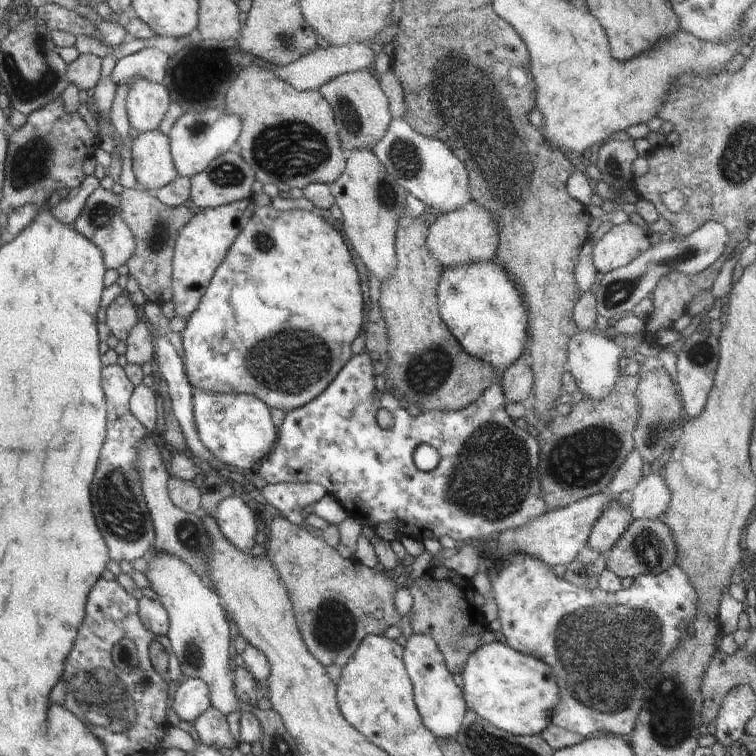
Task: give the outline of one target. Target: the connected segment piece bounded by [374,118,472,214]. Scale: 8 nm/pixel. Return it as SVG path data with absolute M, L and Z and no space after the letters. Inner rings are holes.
M404 118L393 120L385 138L374 146L374 154L394 180L404 186L406 192L442 214L454 212L472 200L472 196L468 198L466 170L458 156L452 153L444 141L425 137Z

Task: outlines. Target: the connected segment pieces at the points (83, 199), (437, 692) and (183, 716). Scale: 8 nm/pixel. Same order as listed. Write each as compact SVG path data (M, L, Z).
M86 175L85 181L81 187L74 188L72 194L64 198L56 207L51 209L52 214L63 224L73 226L78 216L83 212L90 194L99 187L101 187L99 180L93 175Z
M413 633L411 636L405 649L405 668L414 684L416 710L434 737L442 738L442 740L456 738L464 726L464 719L468 711L462 689L454 682L453 674L449 671L445 663L445 656L442 656L436 641L426 637L426 634Z
M188 676L182 680L174 694L174 708L180 721L194 723L198 716L211 706L206 682Z

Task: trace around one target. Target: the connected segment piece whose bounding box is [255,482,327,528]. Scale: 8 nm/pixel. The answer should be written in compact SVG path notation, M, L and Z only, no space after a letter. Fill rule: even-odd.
M267 483L255 492L268 507L280 512L281 517L300 528L309 528L305 522L310 506L327 495L320 484L315 483Z

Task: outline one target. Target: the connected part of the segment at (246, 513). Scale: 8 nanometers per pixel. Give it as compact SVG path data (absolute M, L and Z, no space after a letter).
M233 495L224 498L216 508L214 518L222 534L242 552L250 552L256 544L256 518L252 510Z

